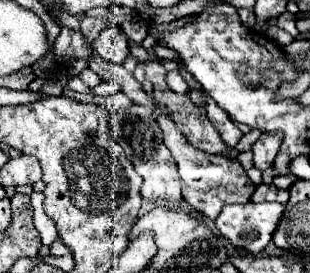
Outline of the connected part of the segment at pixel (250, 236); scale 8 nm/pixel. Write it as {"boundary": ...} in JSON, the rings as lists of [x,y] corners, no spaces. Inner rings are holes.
{"boundary":[[[248,202],[224,206],[216,226],[234,246],[258,254],[270,240],[282,218],[284,206],[278,202]]]}

